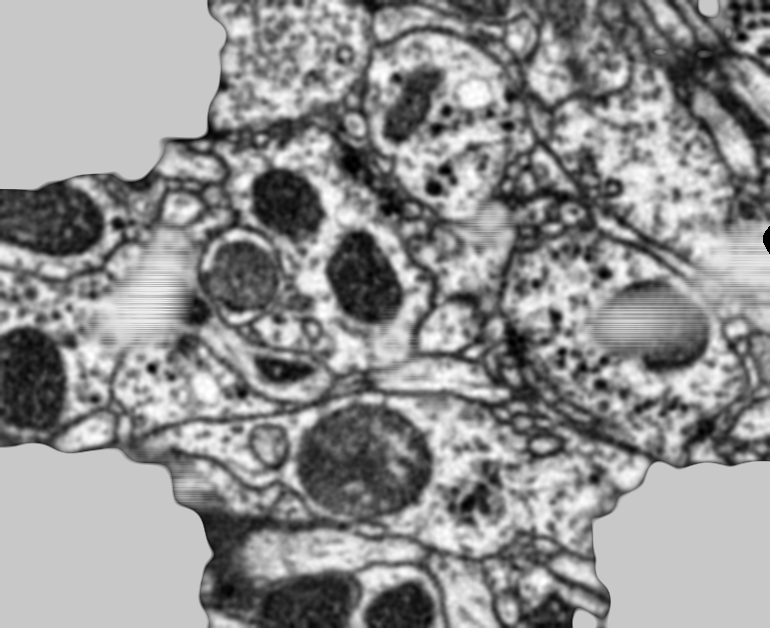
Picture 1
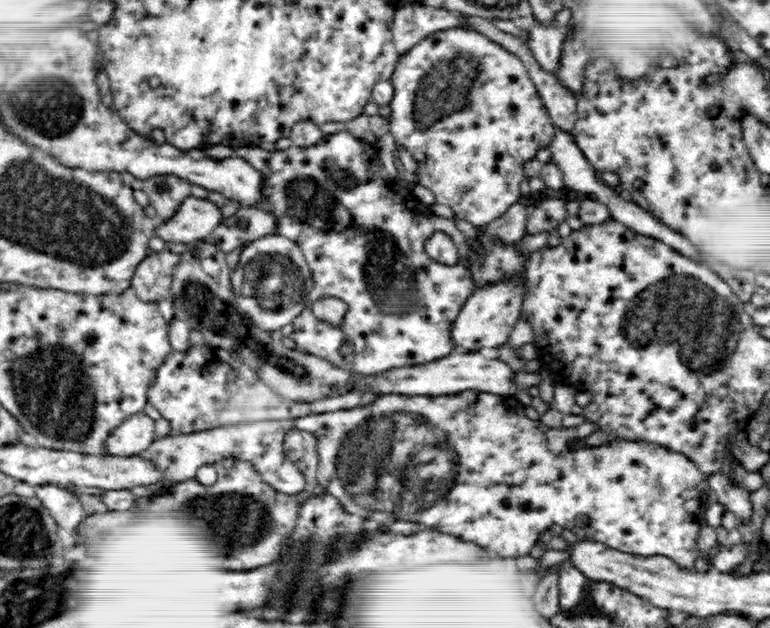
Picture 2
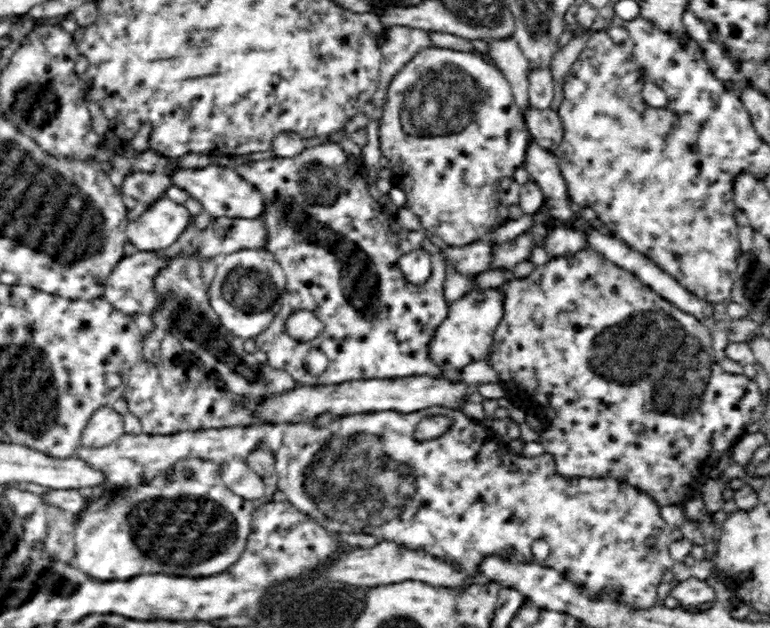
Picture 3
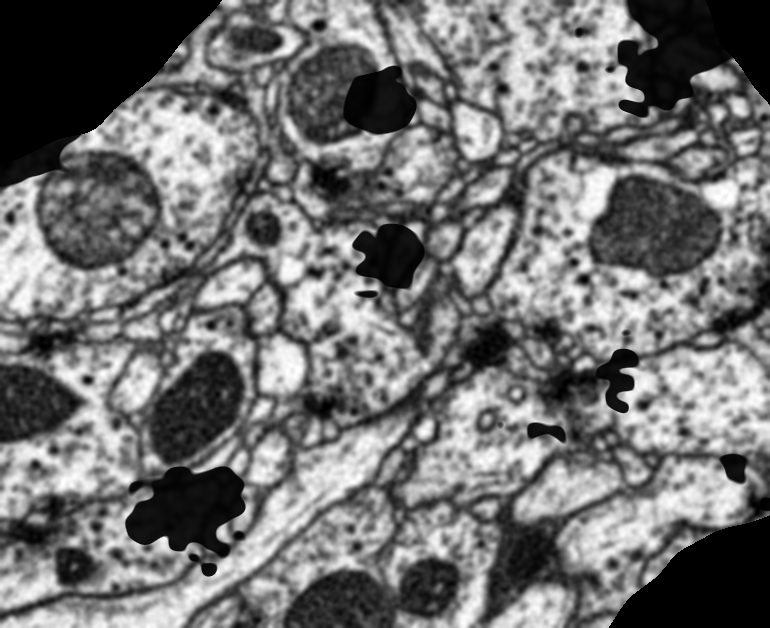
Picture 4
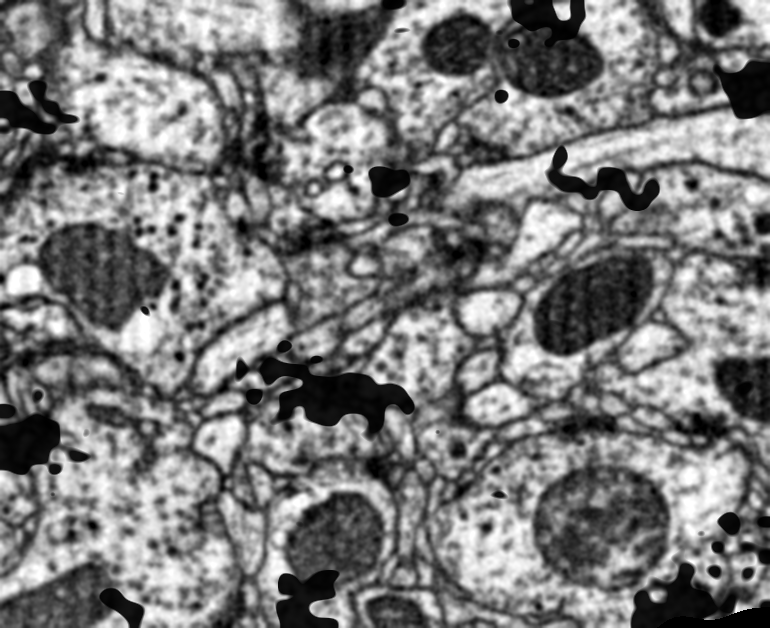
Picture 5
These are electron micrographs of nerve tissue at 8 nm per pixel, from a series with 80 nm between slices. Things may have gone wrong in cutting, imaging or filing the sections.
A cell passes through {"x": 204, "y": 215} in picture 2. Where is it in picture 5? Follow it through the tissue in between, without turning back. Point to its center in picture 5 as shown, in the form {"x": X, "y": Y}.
{"x": 650, "y": 341}

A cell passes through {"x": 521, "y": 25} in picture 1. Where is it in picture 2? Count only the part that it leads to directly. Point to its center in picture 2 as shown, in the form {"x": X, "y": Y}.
{"x": 545, "y": 41}

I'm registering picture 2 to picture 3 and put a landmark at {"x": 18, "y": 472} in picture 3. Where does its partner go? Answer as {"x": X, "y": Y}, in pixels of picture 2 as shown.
{"x": 58, "y": 480}

